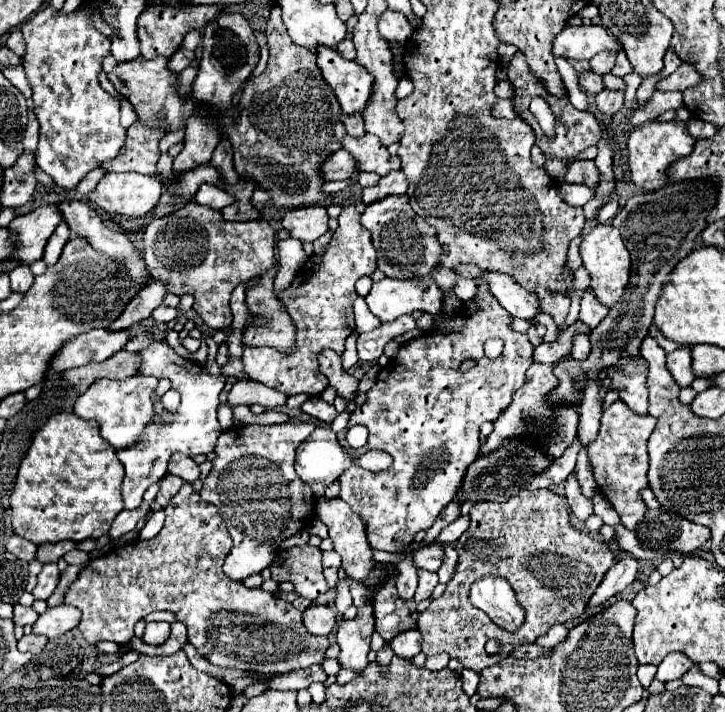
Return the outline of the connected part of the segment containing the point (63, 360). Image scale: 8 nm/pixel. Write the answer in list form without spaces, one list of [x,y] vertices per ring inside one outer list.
[[[97,328],[93,332],[81,334],[65,342],[65,346],[53,358],[51,368],[63,372],[75,366],[85,366],[89,362],[103,362],[115,352],[123,350],[127,340],[129,340],[129,330],[111,332],[105,328]]]

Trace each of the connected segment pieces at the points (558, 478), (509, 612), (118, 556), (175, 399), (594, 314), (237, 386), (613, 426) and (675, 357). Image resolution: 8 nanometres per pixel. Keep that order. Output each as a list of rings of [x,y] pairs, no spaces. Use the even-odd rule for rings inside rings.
[[[575,436],[573,444],[563,452],[563,456],[557,458],[545,472],[541,472],[539,476],[533,476],[527,488],[537,490],[537,488],[553,488],[555,484],[561,484],[575,470],[579,450],[581,450],[581,438]]]
[[[501,578],[477,580],[471,586],[471,602],[507,630],[515,630],[523,622],[523,608],[517,604],[511,586]]]
[[[185,484],[165,506],[165,516],[165,526],[155,538],[117,546],[109,554],[91,560],[67,588],[63,604],[71,604],[81,610],[83,616],[79,630],[89,644],[97,644],[101,640],[125,644],[133,638],[133,626],[137,620],[155,610],[171,610],[177,620],[187,626],[187,640],[215,666],[251,670],[259,674],[285,674],[313,664],[323,664],[329,640],[305,630],[303,612],[295,610],[293,604],[279,600],[275,594],[261,588],[249,590],[241,582],[233,582],[223,574],[221,566],[233,543],[219,510],[213,504],[203,502],[193,486]]]
[[[174,389],[168,390],[162,397],[162,404],[169,412],[175,412],[180,405],[180,394]]]
[[[585,288],[585,292],[581,294],[581,312],[579,312],[579,320],[583,320],[585,324],[589,324],[591,328],[595,328],[605,316],[607,316],[609,308],[603,306],[597,296],[593,296],[593,288]]]
[[[238,380],[233,384],[233,388],[228,394],[229,406],[239,406],[239,404],[261,404],[261,406],[269,406],[269,408],[277,408],[283,406],[287,400],[287,396],[283,392],[271,390],[267,386],[261,386],[253,380]]]
[[[619,400],[613,402],[601,416],[601,428],[597,438],[587,446],[589,462],[593,466],[593,476],[597,480],[599,492],[613,504],[621,522],[635,530],[637,524],[643,520],[647,504],[641,498],[641,490],[649,486],[647,472],[649,472],[649,454],[647,454],[647,440],[655,428],[653,416],[637,416],[625,408]]]
[[[677,348],[667,354],[667,370],[673,374],[677,384],[689,386],[693,382],[693,372],[691,372],[691,350],[689,348]]]

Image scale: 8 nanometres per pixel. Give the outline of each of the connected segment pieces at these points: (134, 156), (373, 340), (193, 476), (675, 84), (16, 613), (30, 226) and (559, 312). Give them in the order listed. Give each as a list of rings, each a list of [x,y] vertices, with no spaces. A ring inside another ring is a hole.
[[[135,122],[129,130],[127,130],[127,140],[125,146],[121,148],[121,152],[117,154],[117,158],[103,162],[101,168],[105,168],[107,172],[141,172],[141,174],[159,174],[157,172],[157,160],[159,160],[159,140],[163,138],[163,132],[159,128],[145,128],[139,122]]]
[[[401,316],[395,322],[387,322],[381,324],[379,328],[371,330],[371,332],[361,332],[357,334],[357,352],[359,352],[359,360],[361,362],[373,362],[383,354],[383,346],[391,340],[395,340],[397,336],[409,332],[417,328],[417,322],[413,316]]]
[[[173,454],[169,460],[169,472],[183,478],[185,482],[193,482],[199,478],[199,466],[193,462],[193,458],[185,454]]]
[[[681,64],[673,74],[669,74],[667,78],[657,82],[657,90],[687,90],[691,86],[695,86],[697,82],[701,82],[701,74],[695,72],[695,68],[691,64]]]
[[[17,604],[15,606],[15,610],[13,610],[13,620],[15,620],[15,624],[21,624],[21,626],[25,626],[25,624],[33,624],[35,620],[39,618],[39,614],[29,606],[21,606],[21,604]]]
[[[43,204],[29,214],[17,216],[9,228],[19,234],[19,246],[13,252],[13,258],[31,264],[43,256],[43,248],[57,228],[63,222],[59,204]]]
[[[543,288],[537,290],[537,296],[541,300],[541,310],[549,312],[557,326],[563,326],[567,314],[569,314],[569,298],[559,292],[549,292]]]

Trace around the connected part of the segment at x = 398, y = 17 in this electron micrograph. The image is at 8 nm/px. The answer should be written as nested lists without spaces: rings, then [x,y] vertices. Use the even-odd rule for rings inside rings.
[[[387,10],[381,14],[379,32],[387,42],[395,40],[399,44],[405,44],[413,36],[413,28],[409,20],[401,12],[393,12],[393,10]]]

